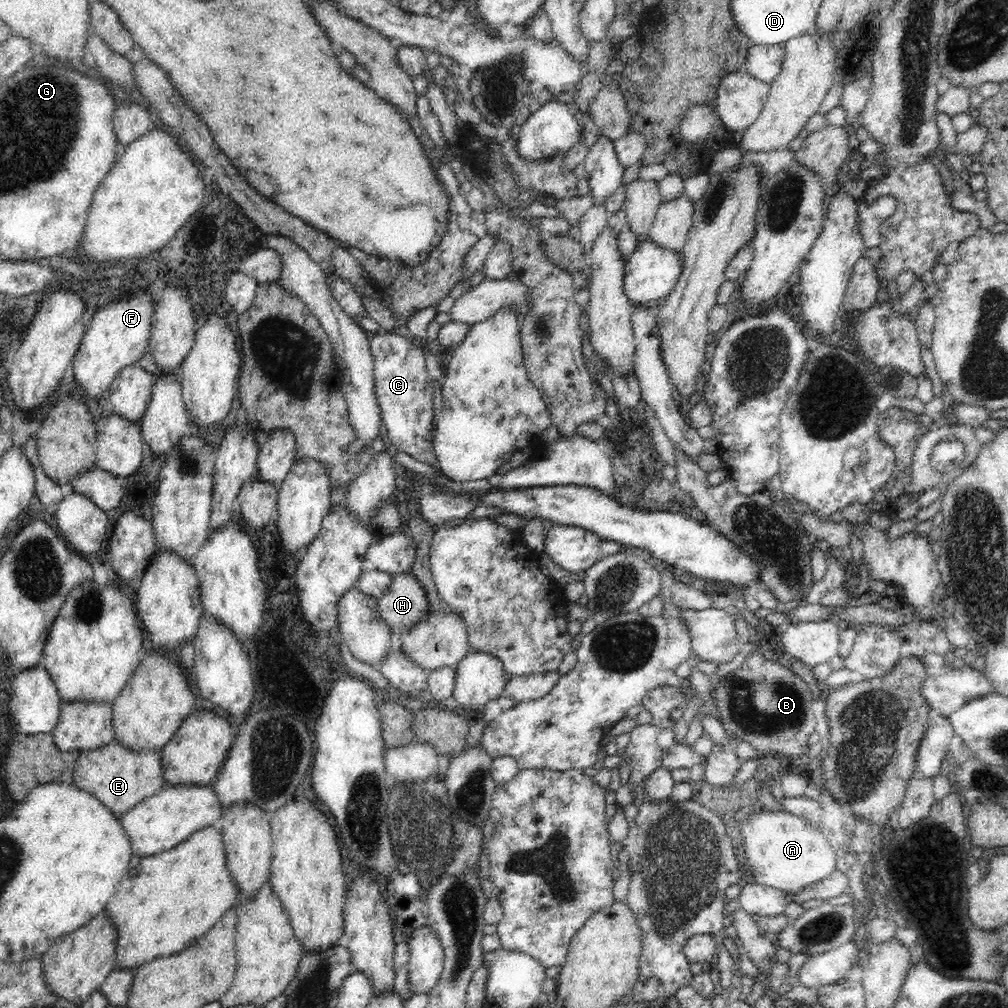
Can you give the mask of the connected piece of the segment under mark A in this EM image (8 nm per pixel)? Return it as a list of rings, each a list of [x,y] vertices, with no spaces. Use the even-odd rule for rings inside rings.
[[[770,810],[750,813],[741,822],[741,836],[744,841],[742,850],[745,852],[746,858],[744,866],[751,869],[756,883],[774,887],[784,893],[800,892],[815,882],[828,878],[837,869],[837,856],[830,841],[819,827],[800,817],[800,815],[786,811],[770,812]]]

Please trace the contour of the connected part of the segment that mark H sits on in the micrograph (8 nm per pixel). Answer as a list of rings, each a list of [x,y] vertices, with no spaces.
[[[411,570],[393,575],[377,605],[386,624],[403,634],[412,630],[429,610],[426,591]]]

